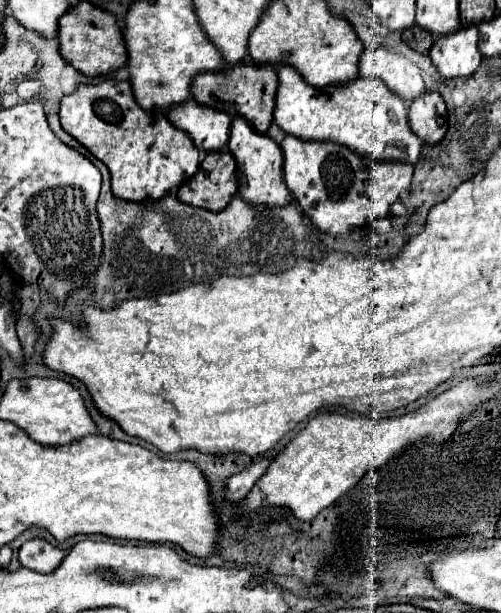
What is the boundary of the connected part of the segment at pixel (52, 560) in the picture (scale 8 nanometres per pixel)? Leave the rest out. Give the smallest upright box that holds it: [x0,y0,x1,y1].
[20,537,66,573]

